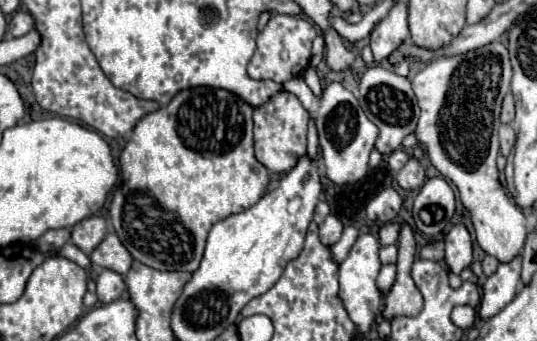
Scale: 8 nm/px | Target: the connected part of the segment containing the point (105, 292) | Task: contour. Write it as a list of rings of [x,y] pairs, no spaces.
[[[104,269],[98,275],[96,287],[98,287],[96,289],[96,295],[98,295],[100,303],[112,303],[112,301],[116,301],[116,299],[122,297],[122,293],[126,289],[126,283],[124,283],[122,275],[118,275],[116,271]]]

